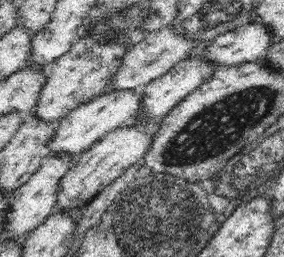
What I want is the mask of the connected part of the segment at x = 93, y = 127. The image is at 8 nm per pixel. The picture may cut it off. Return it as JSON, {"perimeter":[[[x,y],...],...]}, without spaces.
{"perimeter":[[[142,88],[138,89],[108,89],[104,94],[91,99],[88,103],[83,103],[73,109],[58,121],[58,131],[54,135],[54,140],[50,143],[53,155],[68,151],[78,156],[94,143],[103,139],[104,135],[117,127],[126,127],[133,122],[133,119],[140,112],[140,107],[144,103],[144,93]]]}

